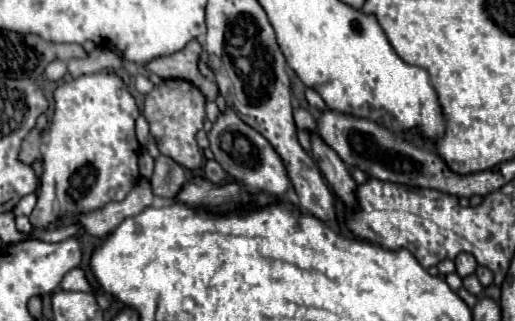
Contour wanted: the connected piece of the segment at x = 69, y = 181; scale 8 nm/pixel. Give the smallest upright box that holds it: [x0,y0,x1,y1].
[20,72,140,228]

